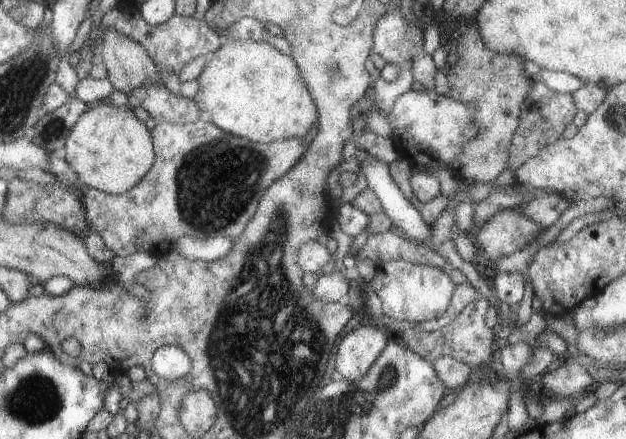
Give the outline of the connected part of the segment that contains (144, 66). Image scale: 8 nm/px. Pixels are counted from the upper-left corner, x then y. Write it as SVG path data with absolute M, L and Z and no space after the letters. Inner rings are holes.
M105 30L98 46L100 62L105 66L107 78L114 90L128 94L134 89L144 84L160 84L162 83L157 74L157 69L153 61L146 55L144 48L132 41L125 35L120 35L114 30Z

